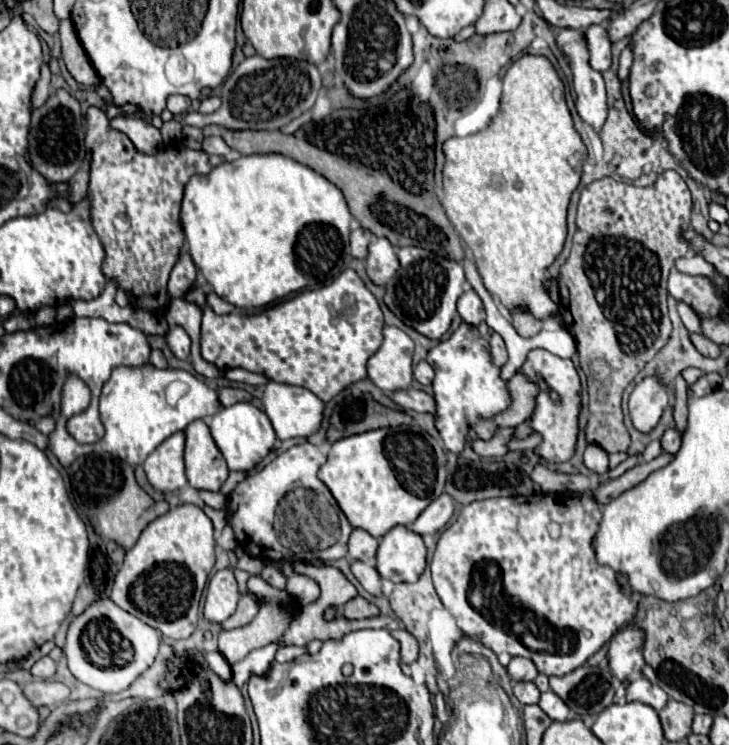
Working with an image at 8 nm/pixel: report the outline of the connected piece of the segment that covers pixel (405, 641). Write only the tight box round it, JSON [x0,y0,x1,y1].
[392,630,419,664]

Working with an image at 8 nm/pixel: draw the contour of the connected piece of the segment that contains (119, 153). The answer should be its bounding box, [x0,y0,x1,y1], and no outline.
[86,108,226,314]

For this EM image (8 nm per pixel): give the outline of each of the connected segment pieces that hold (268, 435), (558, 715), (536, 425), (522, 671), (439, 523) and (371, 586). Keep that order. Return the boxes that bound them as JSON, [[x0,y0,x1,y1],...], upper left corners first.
[[208,402,276,472],[538,690,568,722],[518,348,582,464],[508,656,538,682],[410,492,454,536],[352,560,382,596]]

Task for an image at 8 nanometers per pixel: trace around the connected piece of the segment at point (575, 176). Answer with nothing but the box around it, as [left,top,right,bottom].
[442,54,586,320]

